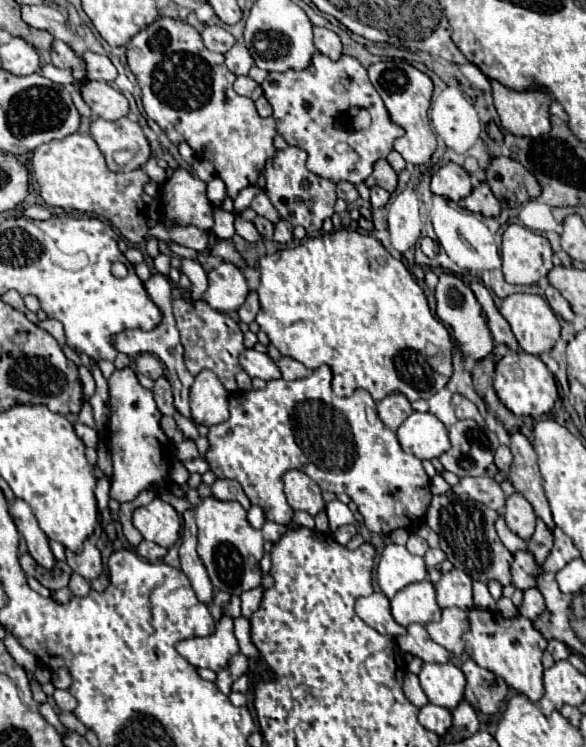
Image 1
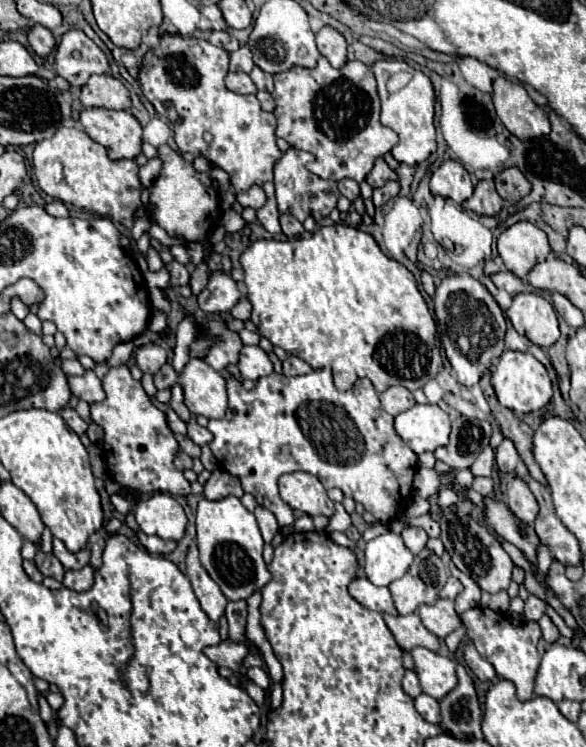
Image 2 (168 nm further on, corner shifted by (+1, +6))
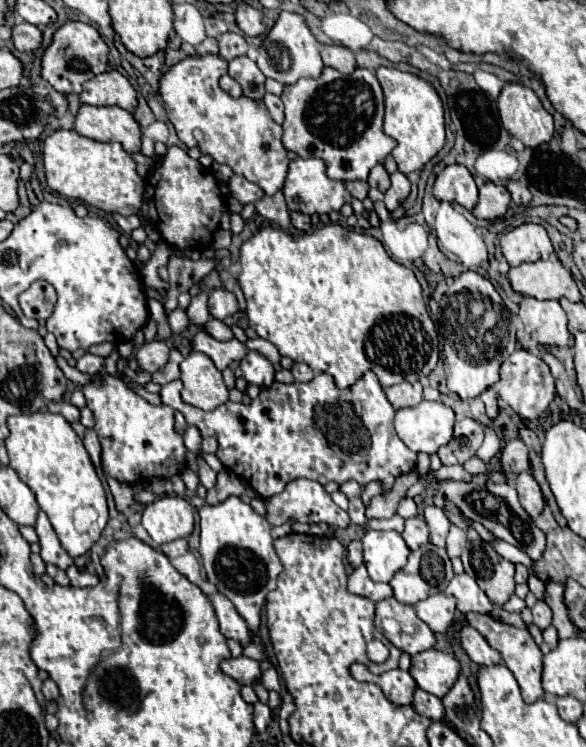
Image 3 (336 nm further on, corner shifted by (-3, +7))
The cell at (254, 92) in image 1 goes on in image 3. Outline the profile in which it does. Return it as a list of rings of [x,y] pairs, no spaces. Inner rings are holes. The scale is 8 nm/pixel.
[[[223,76],[221,80],[219,80],[219,86],[227,92],[227,94],[231,94],[231,96],[241,96],[243,92],[241,92],[241,84],[237,84],[237,80],[233,80],[231,76]]]

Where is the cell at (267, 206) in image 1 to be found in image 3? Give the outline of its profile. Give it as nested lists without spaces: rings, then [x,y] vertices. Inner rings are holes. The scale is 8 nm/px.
[[[233,174],[229,180],[229,190],[231,194],[241,202],[241,204],[253,204],[257,202],[261,196],[265,196],[265,192],[261,192],[261,188],[249,180],[245,180],[243,176]]]

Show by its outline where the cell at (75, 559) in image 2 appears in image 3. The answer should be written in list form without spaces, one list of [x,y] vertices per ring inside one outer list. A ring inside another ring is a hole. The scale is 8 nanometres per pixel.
[[[39,512],[39,518],[35,522],[35,530],[39,536],[39,544],[41,544],[41,558],[45,562],[51,562],[51,564],[67,570],[69,564],[73,564],[73,558],[61,546],[51,522],[45,516],[45,512]]]

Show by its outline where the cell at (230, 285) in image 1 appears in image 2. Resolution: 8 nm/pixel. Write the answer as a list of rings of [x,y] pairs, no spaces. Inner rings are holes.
[[[217,271],[211,275],[209,285],[201,291],[199,307],[209,315],[227,313],[237,305],[239,299],[241,299],[241,293],[239,293],[235,281],[229,275]]]

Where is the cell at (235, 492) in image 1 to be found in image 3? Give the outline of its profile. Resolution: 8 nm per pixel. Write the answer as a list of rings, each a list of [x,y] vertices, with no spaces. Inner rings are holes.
[[[223,468],[219,474],[217,474],[217,484],[207,490],[207,504],[219,504],[223,502],[225,498],[229,496],[241,496],[245,494],[245,480],[241,480],[235,472],[229,472],[227,468]]]

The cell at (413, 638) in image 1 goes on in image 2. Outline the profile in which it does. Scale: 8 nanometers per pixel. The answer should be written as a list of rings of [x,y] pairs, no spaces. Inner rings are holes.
[[[383,613],[383,619],[389,631],[393,633],[395,641],[401,645],[401,649],[407,649],[407,651],[413,647],[425,647],[429,651],[439,649],[439,639],[421,625],[421,619],[415,613],[409,613],[409,615]]]

